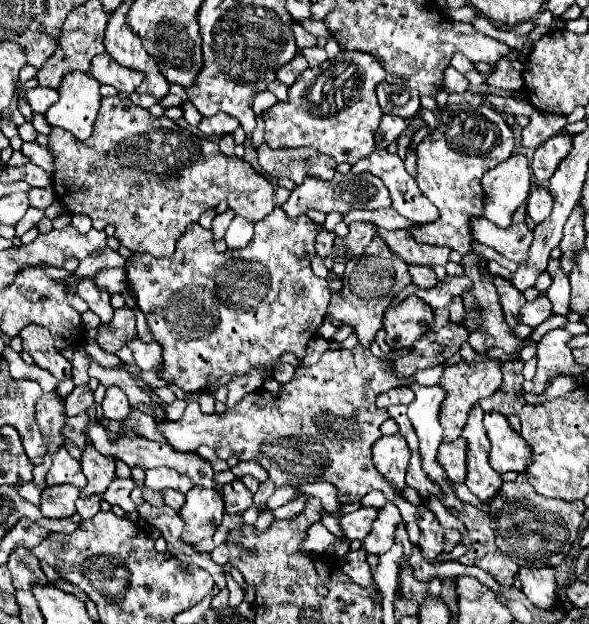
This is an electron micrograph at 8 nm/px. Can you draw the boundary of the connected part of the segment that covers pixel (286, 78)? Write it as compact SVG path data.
M296 55L290 63L280 67L280 71L276 71L276 79L282 81L286 87L292 87L292 83L304 69L308 69L308 61L302 55Z

